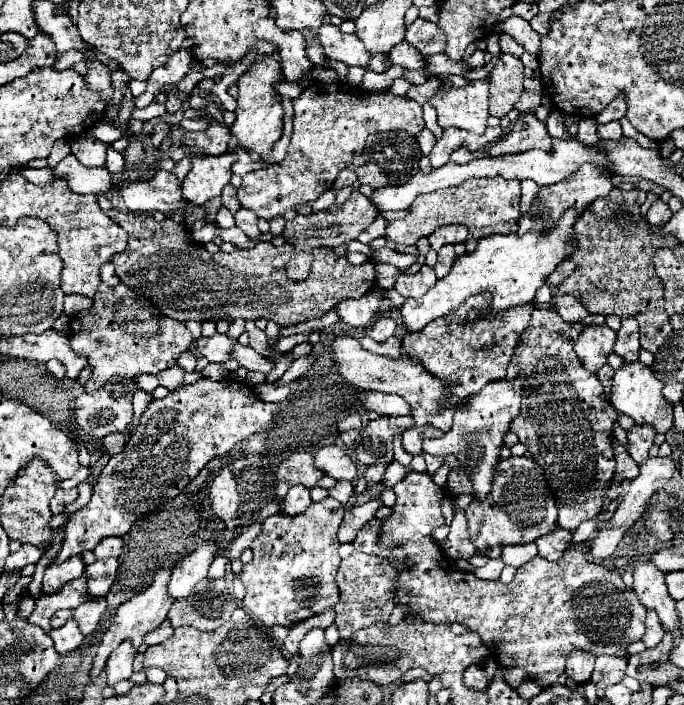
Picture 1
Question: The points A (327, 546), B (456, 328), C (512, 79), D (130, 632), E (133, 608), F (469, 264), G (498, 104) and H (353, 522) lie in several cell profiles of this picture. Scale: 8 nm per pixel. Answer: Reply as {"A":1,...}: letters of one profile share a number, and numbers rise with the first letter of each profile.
{"A":1,"B":2,"C":3,"D":4,"E":4,"F":5,"G":3,"H":6}

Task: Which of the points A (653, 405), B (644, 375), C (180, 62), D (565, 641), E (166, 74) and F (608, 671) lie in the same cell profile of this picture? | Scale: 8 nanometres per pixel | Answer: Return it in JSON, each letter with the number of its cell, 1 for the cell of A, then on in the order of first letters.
{"A":1,"B":1,"C":2,"D":3,"E":2,"F":4}

